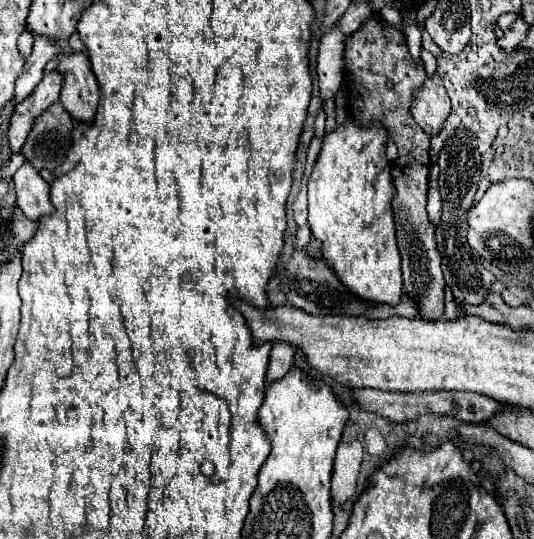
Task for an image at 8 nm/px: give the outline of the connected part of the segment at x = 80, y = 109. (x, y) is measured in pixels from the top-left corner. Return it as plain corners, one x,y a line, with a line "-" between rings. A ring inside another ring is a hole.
73,53
63,57
57,65
57,71
63,73
61,105
71,113
73,121
91,123
97,113
99,101
99,83
91,71
91,61
85,53

